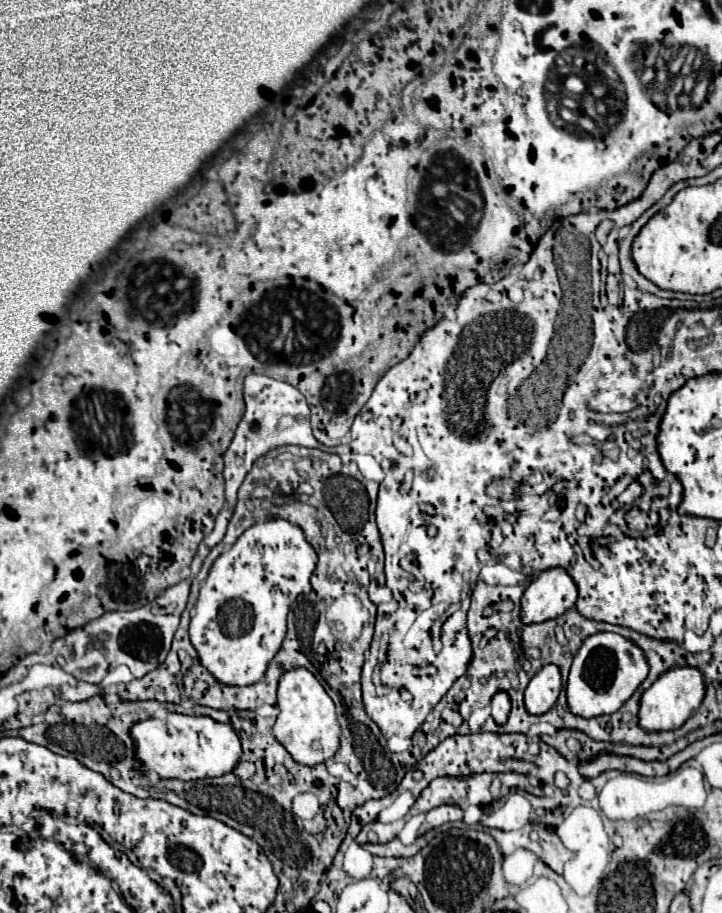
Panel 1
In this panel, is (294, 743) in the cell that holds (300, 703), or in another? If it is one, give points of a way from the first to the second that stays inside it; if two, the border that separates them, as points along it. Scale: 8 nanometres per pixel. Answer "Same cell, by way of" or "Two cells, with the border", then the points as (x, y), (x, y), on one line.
Same cell, by way of (296, 723)

